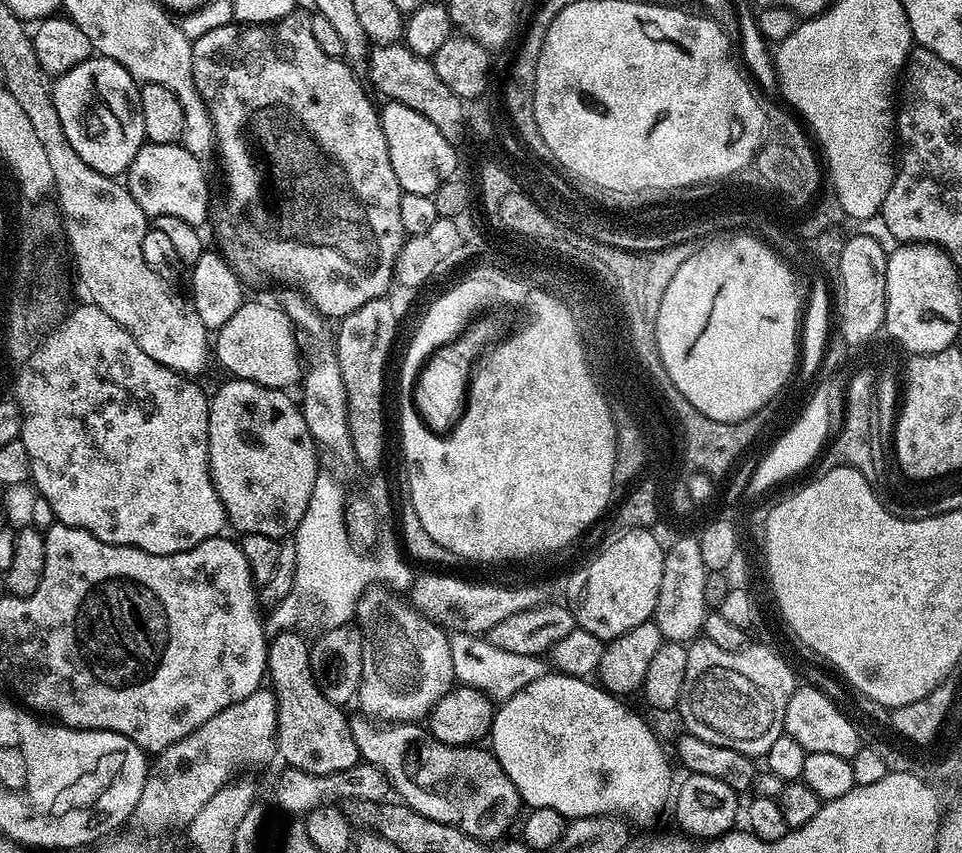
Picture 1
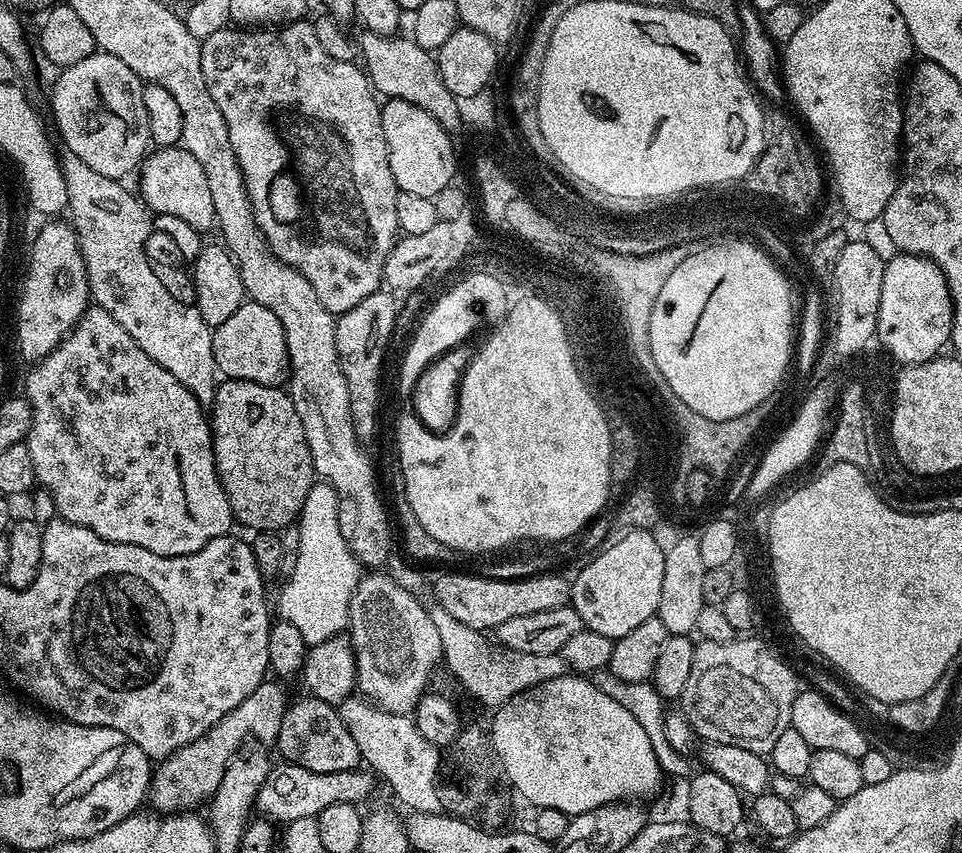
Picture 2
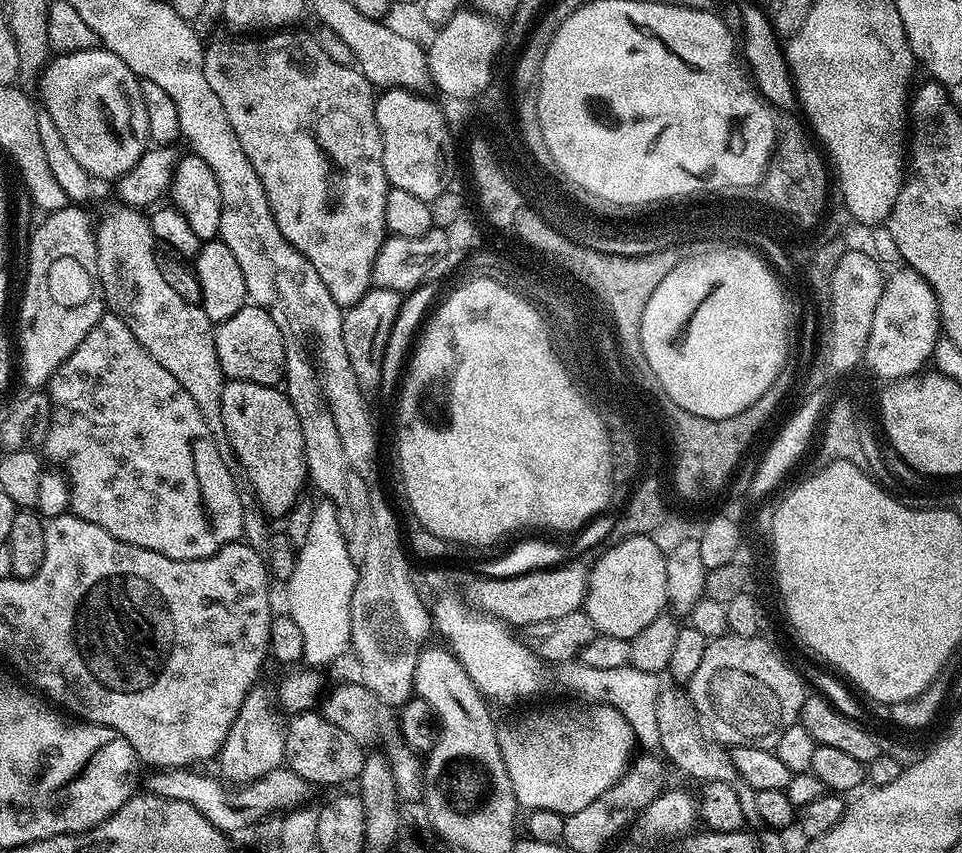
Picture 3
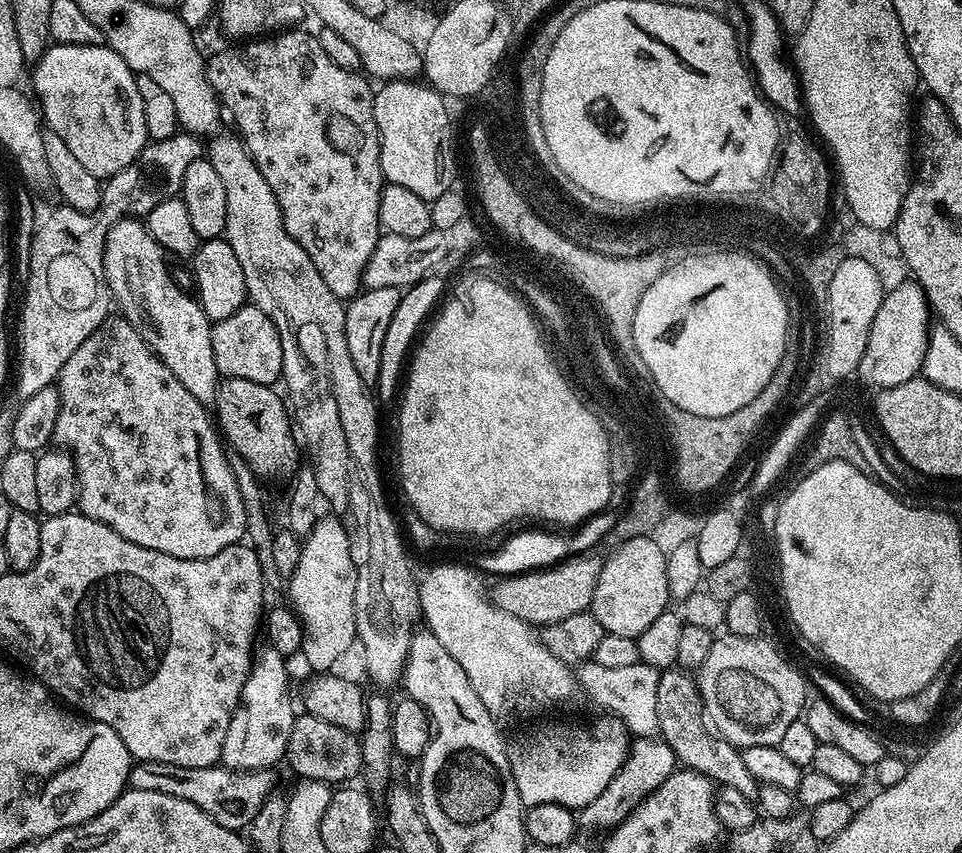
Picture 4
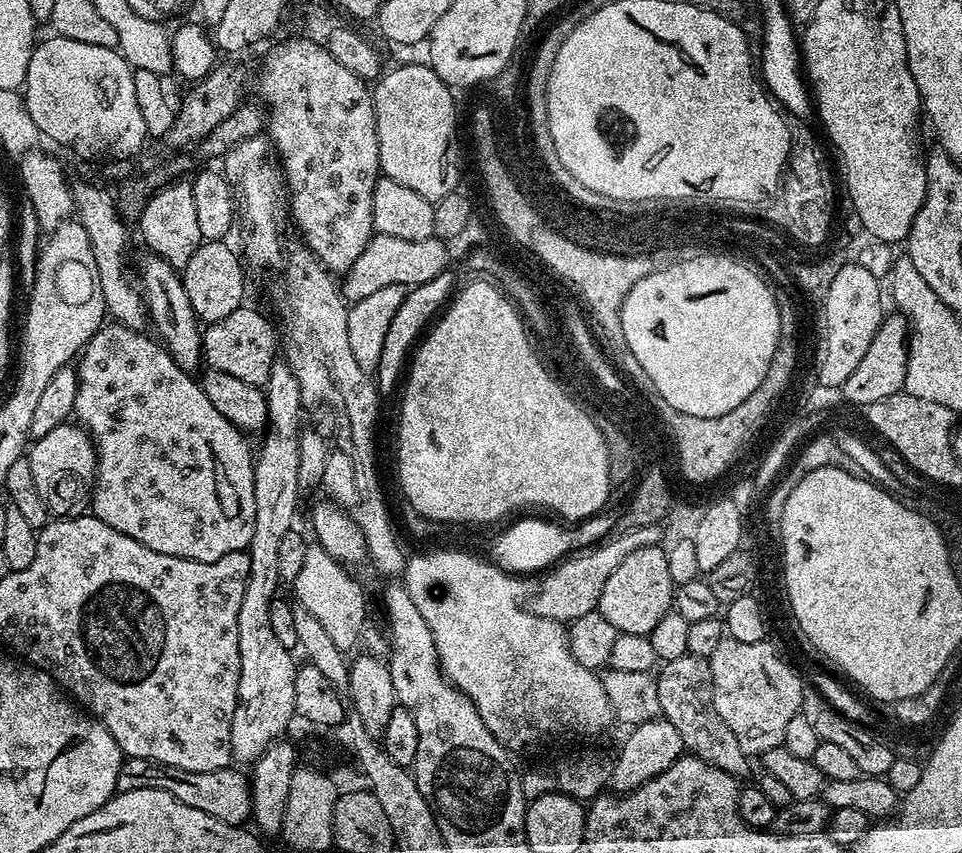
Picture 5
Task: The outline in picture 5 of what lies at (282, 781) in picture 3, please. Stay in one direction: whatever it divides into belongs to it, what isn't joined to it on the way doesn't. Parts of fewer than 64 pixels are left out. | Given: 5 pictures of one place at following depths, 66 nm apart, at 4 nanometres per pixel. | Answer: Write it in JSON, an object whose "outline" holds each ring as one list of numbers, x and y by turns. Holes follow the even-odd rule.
{"outline":[[127,757,118,774,117,792,126,790,166,790,178,798,178,802,186,802,186,806,194,806,194,810,202,810,202,814,210,814,227,824,237,826,245,823,252,814,252,785,249,777,235,772,229,766,222,770,181,770,178,766,170,766,162,762,154,762,146,758]]}

